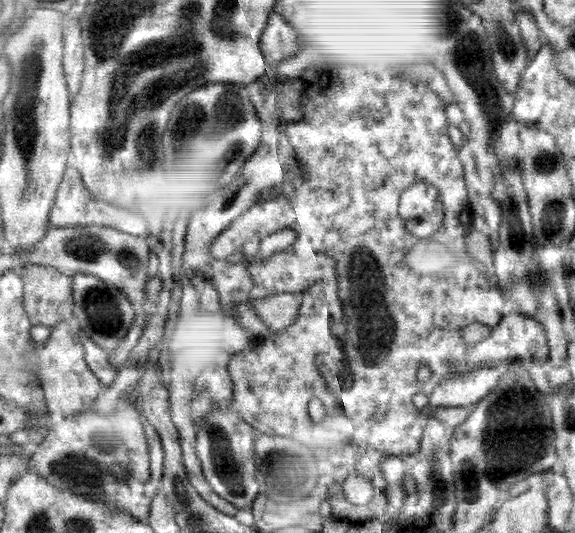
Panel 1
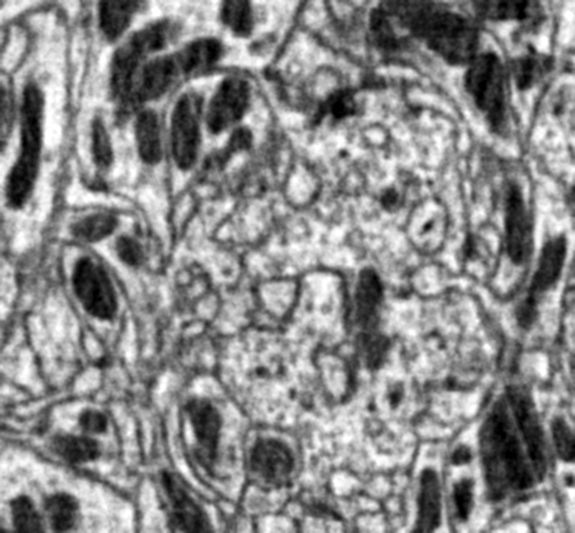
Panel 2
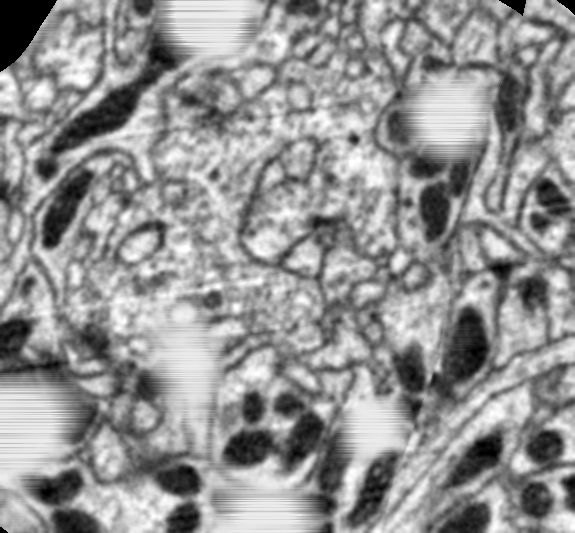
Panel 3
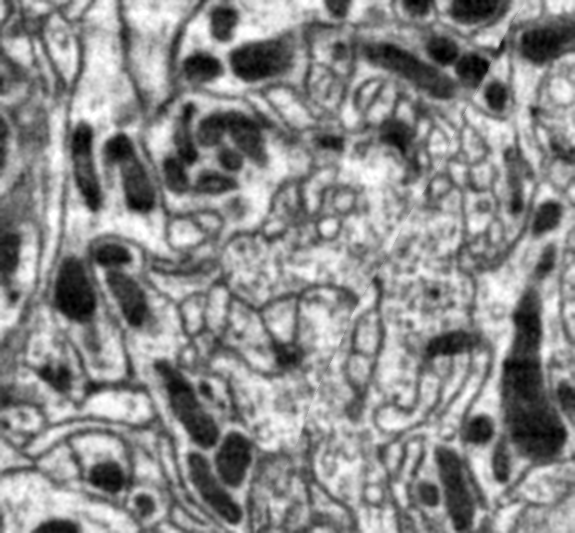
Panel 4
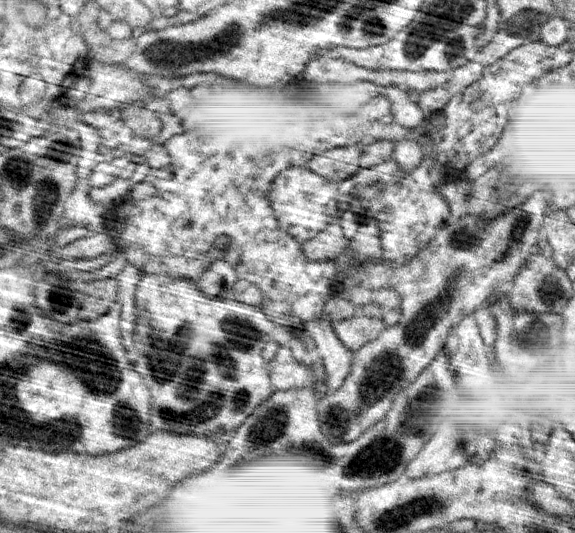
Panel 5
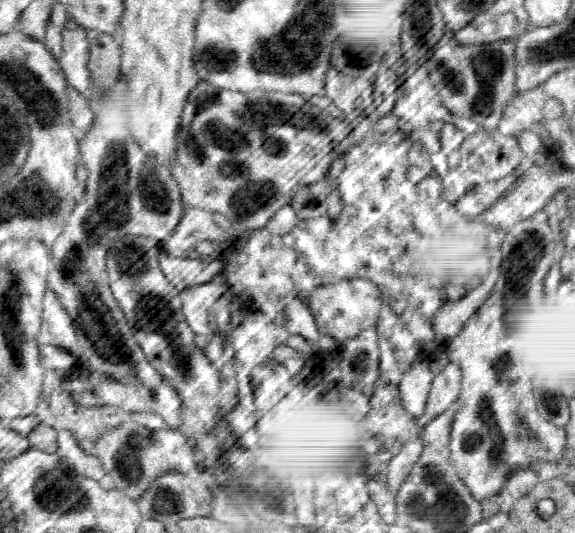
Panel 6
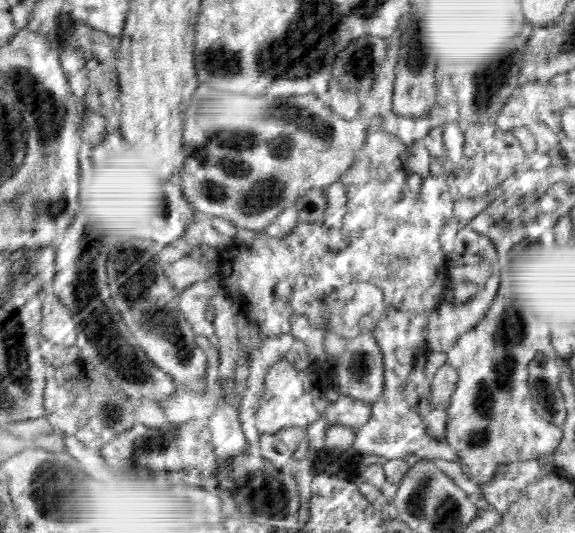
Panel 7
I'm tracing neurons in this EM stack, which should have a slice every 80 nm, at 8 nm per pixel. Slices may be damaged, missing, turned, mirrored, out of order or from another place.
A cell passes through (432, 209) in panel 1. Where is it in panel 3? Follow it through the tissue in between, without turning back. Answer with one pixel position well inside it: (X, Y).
(136, 248)

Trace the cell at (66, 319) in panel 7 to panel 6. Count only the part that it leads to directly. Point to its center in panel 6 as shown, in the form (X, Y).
(57, 329)

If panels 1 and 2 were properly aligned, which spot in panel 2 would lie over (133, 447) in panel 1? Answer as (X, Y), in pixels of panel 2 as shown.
(121, 425)

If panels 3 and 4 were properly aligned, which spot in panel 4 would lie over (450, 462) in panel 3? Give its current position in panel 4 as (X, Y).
(29, 202)

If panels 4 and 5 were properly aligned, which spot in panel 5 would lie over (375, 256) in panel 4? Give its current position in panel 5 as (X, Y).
(226, 190)

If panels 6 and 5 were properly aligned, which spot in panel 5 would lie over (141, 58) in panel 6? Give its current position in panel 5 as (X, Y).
(157, 486)

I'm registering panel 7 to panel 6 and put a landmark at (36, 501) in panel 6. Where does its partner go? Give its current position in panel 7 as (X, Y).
(36, 501)

